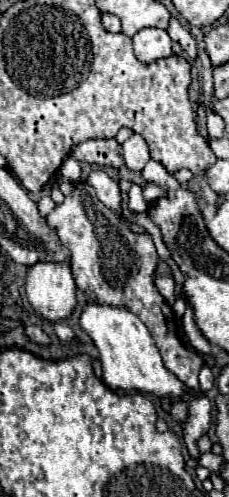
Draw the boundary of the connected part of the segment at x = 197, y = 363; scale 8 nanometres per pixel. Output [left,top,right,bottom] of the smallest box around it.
[47,180,203,396]

